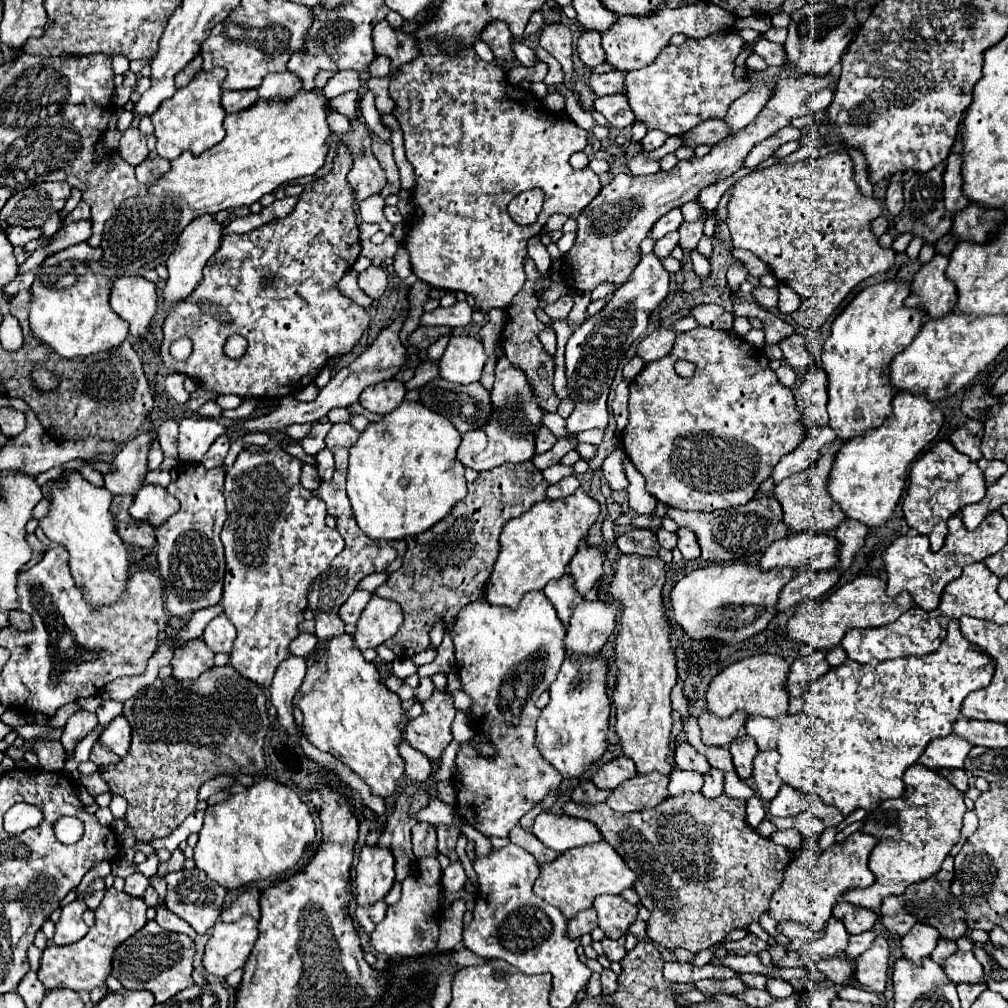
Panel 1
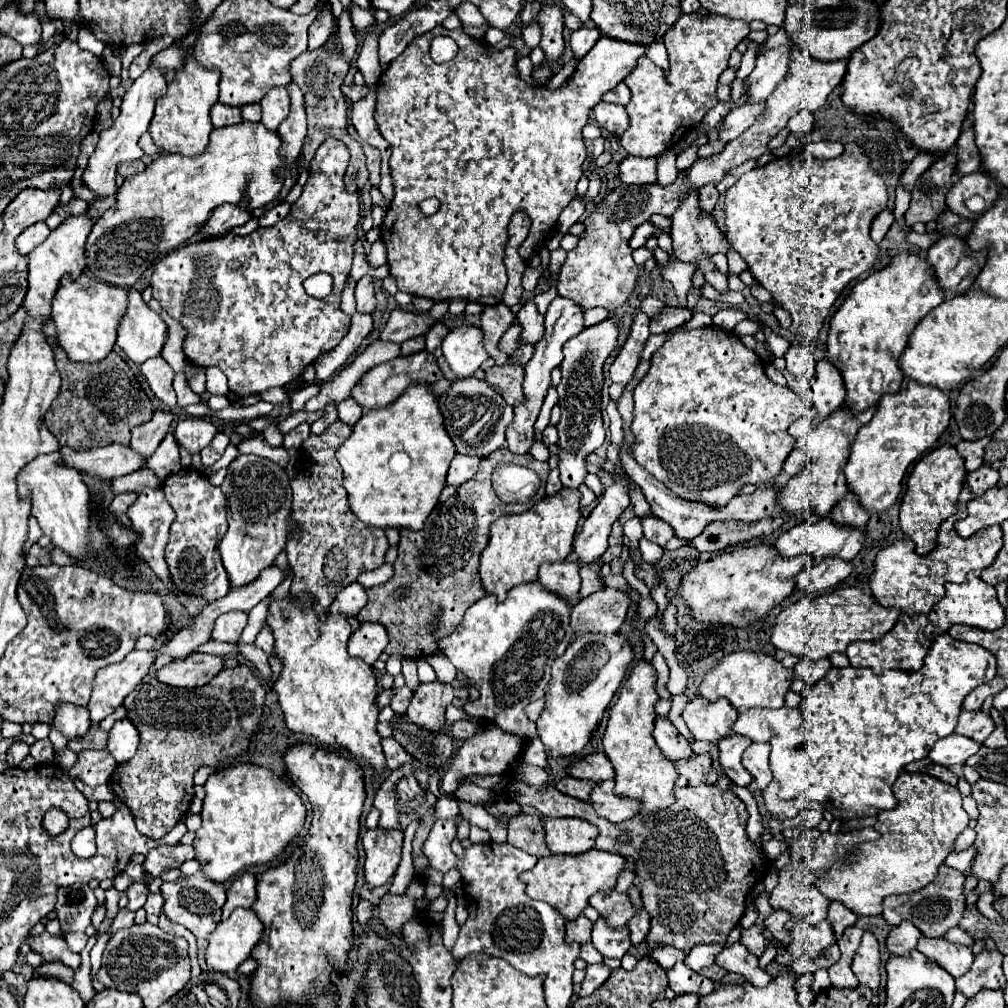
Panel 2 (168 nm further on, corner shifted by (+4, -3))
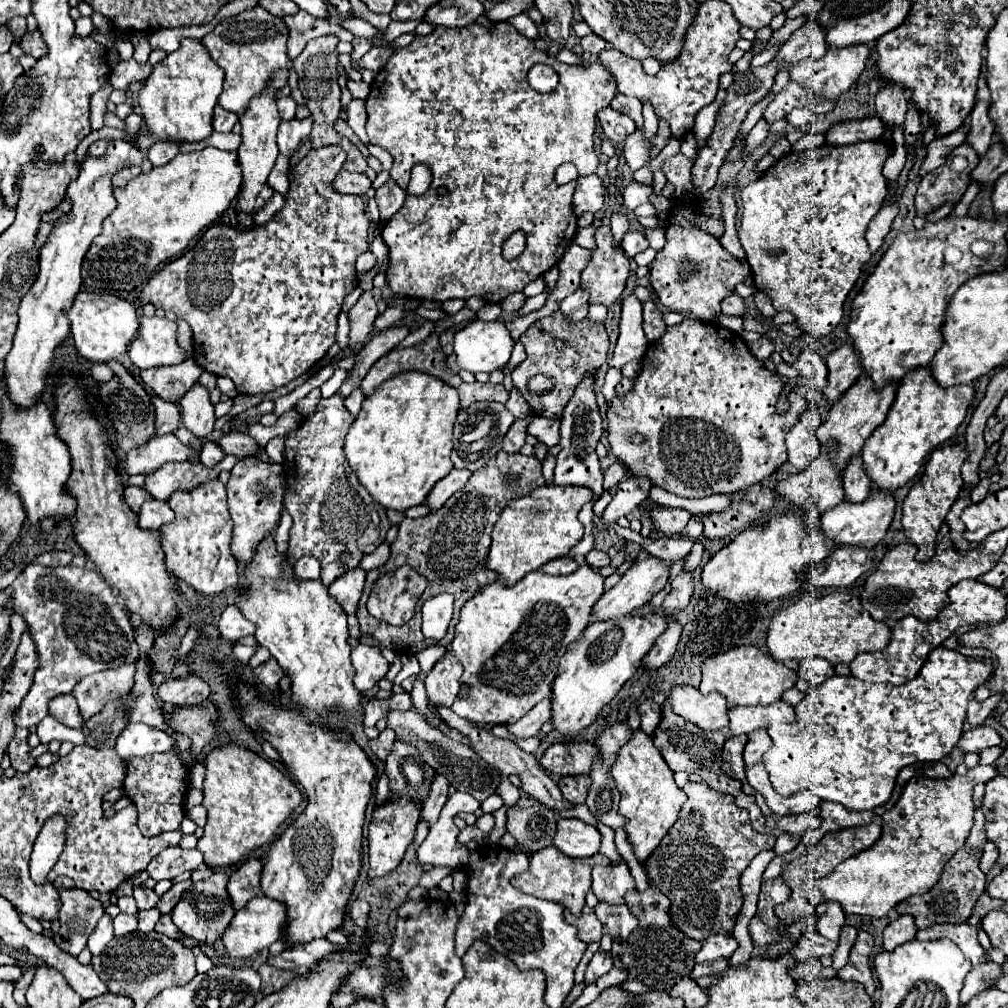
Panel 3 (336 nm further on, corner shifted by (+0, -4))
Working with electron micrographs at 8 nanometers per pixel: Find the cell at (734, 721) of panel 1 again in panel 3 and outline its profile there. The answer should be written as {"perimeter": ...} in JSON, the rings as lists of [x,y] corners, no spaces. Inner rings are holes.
{"perimeter":[[[676,687],[670,691],[672,711],[684,717],[688,723],[704,731],[720,731],[728,729],[728,705],[724,695],[710,693],[702,695],[694,687]]]}

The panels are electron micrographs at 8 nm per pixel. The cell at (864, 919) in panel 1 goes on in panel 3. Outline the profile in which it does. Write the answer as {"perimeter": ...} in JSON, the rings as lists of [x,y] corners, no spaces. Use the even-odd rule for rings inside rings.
{"perimeter":[[[824,901],[816,907],[816,917],[818,917],[816,923],[818,933],[828,937],[830,941],[838,941],[840,931],[846,923],[846,915],[840,909],[840,905],[836,905],[836,901]]]}

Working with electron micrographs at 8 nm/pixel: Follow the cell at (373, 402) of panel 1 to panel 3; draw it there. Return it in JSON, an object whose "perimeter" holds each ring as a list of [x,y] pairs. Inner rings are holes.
{"perimeter":[[[430,335],[426,341],[408,347],[408,349],[392,349],[380,361],[376,361],[366,377],[362,379],[362,393],[372,395],[386,379],[404,373],[404,371],[422,371],[432,377],[442,379],[450,387],[458,387],[462,379],[450,371],[446,365],[446,357],[438,345],[438,337]]]}

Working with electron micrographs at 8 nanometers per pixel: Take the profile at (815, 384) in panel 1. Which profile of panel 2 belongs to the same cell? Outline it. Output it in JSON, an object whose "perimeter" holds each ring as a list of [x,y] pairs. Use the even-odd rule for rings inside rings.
{"perimeter":[[[822,358],[818,362],[818,370],[814,378],[810,380],[810,388],[806,392],[806,398],[814,404],[820,418],[830,416],[834,410],[838,410],[844,404],[844,382],[840,372],[836,372],[836,366]]]}

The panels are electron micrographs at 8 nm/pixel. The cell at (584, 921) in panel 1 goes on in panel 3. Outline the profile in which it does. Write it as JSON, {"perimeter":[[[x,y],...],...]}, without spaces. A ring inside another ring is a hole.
{"perimeter":[[[586,907],[582,911],[582,917],[572,917],[570,915],[570,923],[578,929],[578,937],[584,943],[596,943],[602,939],[602,925],[598,921],[598,917],[594,915],[594,909]]]}

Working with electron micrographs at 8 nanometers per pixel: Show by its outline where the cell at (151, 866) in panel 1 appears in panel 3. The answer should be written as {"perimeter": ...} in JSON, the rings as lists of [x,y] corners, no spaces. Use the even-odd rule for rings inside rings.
{"perimeter":[[[168,847],[162,853],[158,853],[150,865],[148,875],[156,881],[160,879],[174,879],[176,875],[184,871],[194,871],[202,863],[202,853],[198,849],[182,849],[182,847]]]}

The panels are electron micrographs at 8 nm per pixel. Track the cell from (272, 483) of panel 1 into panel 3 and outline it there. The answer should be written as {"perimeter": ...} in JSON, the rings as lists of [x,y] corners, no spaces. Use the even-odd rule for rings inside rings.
{"perimeter":[[[244,459],[234,465],[230,481],[226,483],[228,491],[228,509],[230,517],[234,521],[234,537],[232,537],[232,555],[238,561],[240,569],[246,569],[254,555],[258,545],[280,525],[280,513],[284,507],[284,467],[278,463],[262,463],[258,459]]]}

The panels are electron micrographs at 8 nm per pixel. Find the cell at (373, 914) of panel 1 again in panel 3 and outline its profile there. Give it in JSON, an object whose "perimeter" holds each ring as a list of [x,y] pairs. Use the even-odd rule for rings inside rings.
{"perimeter":[[[356,899],[350,907],[350,917],[354,919],[356,925],[364,925],[366,919],[368,919],[368,913],[370,913],[370,905],[362,899]]]}

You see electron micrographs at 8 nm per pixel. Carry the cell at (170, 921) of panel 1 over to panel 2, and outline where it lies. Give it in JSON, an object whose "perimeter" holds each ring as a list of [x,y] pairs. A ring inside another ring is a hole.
{"perimeter":[[[156,892],[156,894],[149,894],[146,904],[144,904],[144,910],[146,910],[146,919],[152,925],[158,924],[158,915],[163,910],[164,896],[162,892]]]}

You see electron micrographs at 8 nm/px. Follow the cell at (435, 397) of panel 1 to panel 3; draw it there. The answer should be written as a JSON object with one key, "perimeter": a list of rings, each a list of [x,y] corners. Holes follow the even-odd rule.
{"perimeter":[[[480,401],[472,403],[466,409],[460,409],[454,423],[454,451],[452,451],[454,467],[470,471],[484,467],[490,459],[496,457],[496,453],[502,451],[502,441],[512,421],[514,415],[502,403],[496,401]]]}

